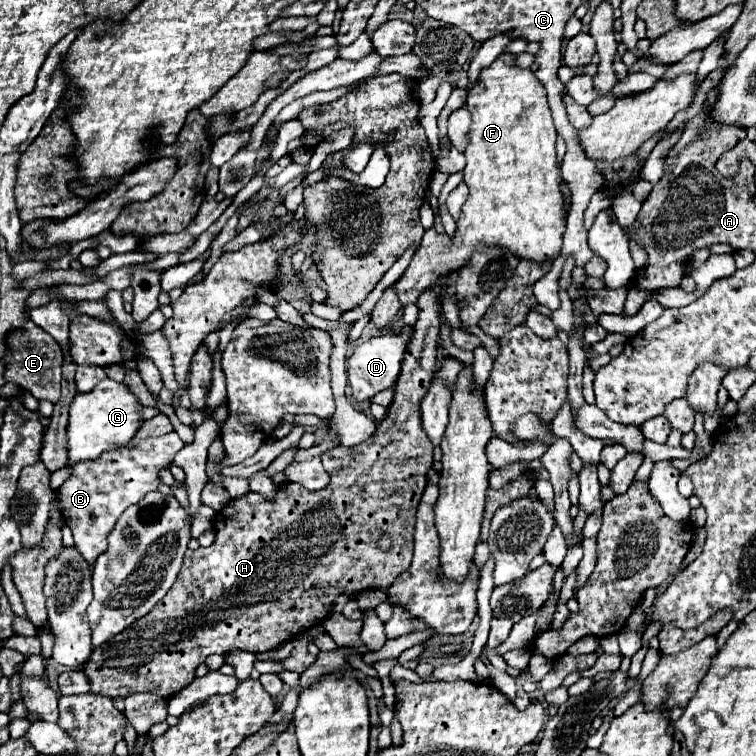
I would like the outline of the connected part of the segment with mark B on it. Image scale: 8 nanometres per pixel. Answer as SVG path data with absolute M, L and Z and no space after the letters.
M170 432L160 438L146 438L136 446L120 446L114 450L106 450L96 460L86 462L68 462L72 474L58 488L60 512L74 534L74 542L84 560L94 566L98 554L106 552L108 534L114 528L116 520L122 512L138 504L150 490L158 490L160 486L160 470L164 468L162 460L166 460L166 468L172 466L174 456L184 448L184 442L176 432Z

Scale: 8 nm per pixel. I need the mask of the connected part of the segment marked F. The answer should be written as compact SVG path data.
M500 54L490 68L480 72L478 84L468 92L466 108L472 114L472 130L470 144L464 152L468 162L464 170L464 184L470 188L470 196L462 206L454 236L438 234L434 228L425 231L418 252L394 286L402 306L416 304L422 292L442 284L450 274L460 272L462 266L470 262L472 254L484 246L500 246L522 260L534 262L552 262L562 254L568 200L560 190L562 172L556 158L556 128L548 108L546 90L530 70L522 70L512 62L512 54Z

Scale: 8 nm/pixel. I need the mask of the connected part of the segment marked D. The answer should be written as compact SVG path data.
M404 326L398 336L386 334L378 338L370 338L368 342L360 344L354 354L348 358L348 384L350 384L350 394L360 400L360 402L370 402L378 392L390 388L396 384L398 374L400 374L400 364L406 352L406 346L410 342L412 328Z

